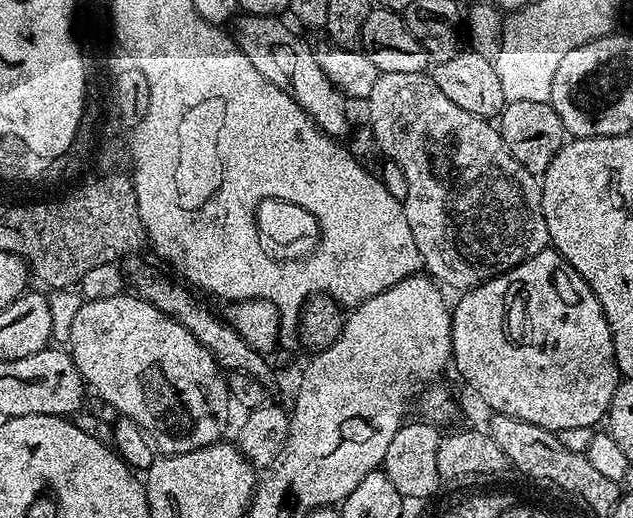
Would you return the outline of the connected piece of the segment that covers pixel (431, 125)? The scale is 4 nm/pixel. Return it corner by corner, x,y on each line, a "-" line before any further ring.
426,71
382,73
373,86
373,94
366,98
365,107
379,151
390,163
405,170
409,194
401,203
420,251
422,267
440,285
470,290
548,247
540,181
513,158
490,119
469,114
457,102
449,102

